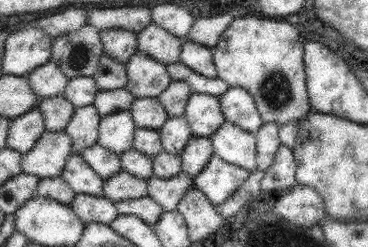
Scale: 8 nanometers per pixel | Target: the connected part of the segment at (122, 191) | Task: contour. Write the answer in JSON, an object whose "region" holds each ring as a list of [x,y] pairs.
{"region":[[[118,171],[103,183],[103,197],[110,202],[146,197],[146,183],[129,172]]]}

